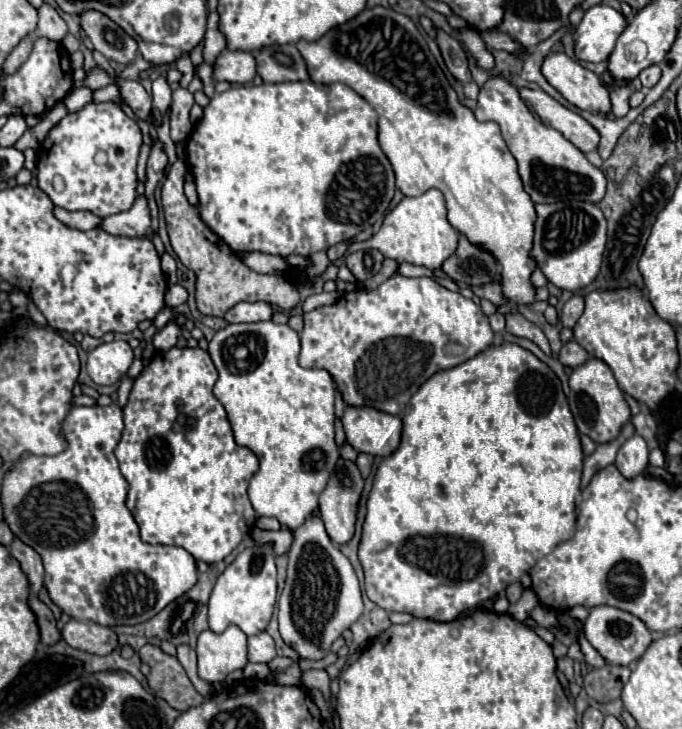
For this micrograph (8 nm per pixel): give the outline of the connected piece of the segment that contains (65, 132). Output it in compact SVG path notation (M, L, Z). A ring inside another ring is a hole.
M114 101L88 103L82 111L66 115L52 127L38 149L38 187L52 199L56 207L68 211L90 211L100 217L130 209L136 197L136 161L142 147L142 131ZM98 153L106 153L106 161L98 161ZM54 175L66 181L64 191L54 191Z

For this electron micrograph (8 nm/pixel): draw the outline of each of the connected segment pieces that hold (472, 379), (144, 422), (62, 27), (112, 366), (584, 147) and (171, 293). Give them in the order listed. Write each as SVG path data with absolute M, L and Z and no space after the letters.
M516 343L490 345L476 357L452 367L434 373L410 399L410 407L404 413L404 431L400 447L382 459L376 469L374 485L366 503L366 517L362 525L362 537L358 545L358 559L364 569L364 589L372 603L386 611L410 613L420 619L432 621L454 621L460 615L476 609L480 603L494 599L510 583L518 581L528 569L534 567L554 545L568 541L576 529L576 497L580 495L580 475L582 475L582 447L574 417L568 409L568 401L562 393L560 379L546 363L534 357L530 351L522 349Z
M186 347L186 349L170 349L170 351L164 351L164 353L158 353L152 363L140 373L140 377L134 381L136 387L132 387L132 393L130 393L130 399L128 399L128 405L124 407L124 433L122 433L122 439L116 447L116 457L118 457L118 463L120 463L120 471L124 475L124 479L128 481L128 497L126 497L126 507L132 511L138 527L140 527L140 537L144 543L150 543L150 545L176 545L176 547L182 547L186 549L194 559L198 561L204 561L208 565L212 563L218 563L222 561L232 549L238 547L238 543L242 541L242 537L254 527L256 523L256 511L252 509L250 501L248 501L248 495L246 495L246 487L248 487L248 481L252 479L252 475L258 471L258 459L254 457L254 453L250 453L250 449L246 447L240 447L236 445L234 437L232 437L232 429L230 429L230 423L228 423L228 417L226 417L226 411L222 407L222 403L214 397L212 393L212 387L214 387L214 381L218 379L218 373L214 369L214 363L208 355L208 351L202 351L200 347Z
M42 5L38 9L38 17L40 19L38 19L36 33L40 37L46 37L46 39L52 39L52 41L60 43L64 39L64 35L68 33L68 27L66 27L64 19L56 13L56 9L50 7L50 5Z
M126 341L102 343L88 353L88 375L96 385L114 385L132 365L132 347Z
M520 89L520 97L548 127L560 131L580 151L596 151L598 131L578 113L570 111L542 89Z
M170 285L168 291L166 291L166 305L168 307L178 307L178 305L186 303L186 297L188 297L188 293L182 285Z

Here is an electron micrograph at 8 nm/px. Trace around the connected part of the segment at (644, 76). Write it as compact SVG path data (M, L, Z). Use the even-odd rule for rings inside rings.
M650 65L650 67L642 69L640 75L638 75L638 79L642 81L642 87L644 87L644 89L654 87L654 85L660 81L660 67L658 67L658 65Z

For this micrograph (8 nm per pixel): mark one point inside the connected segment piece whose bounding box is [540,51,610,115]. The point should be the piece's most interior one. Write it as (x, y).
(579, 86)

